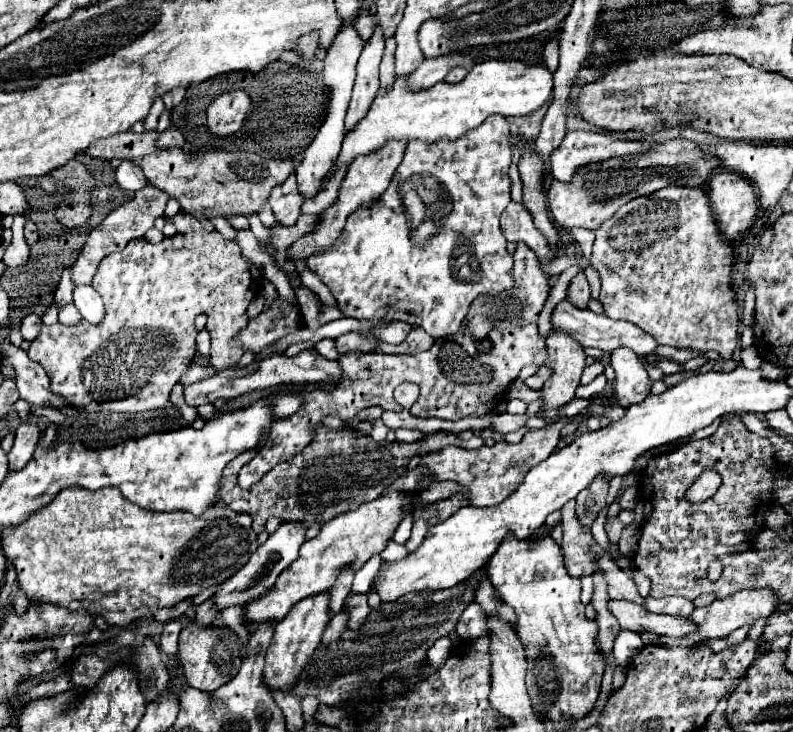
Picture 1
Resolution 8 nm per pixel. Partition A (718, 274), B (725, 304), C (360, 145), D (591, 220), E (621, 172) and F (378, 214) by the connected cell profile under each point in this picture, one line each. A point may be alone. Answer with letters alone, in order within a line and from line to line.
A B
C
D E
F

